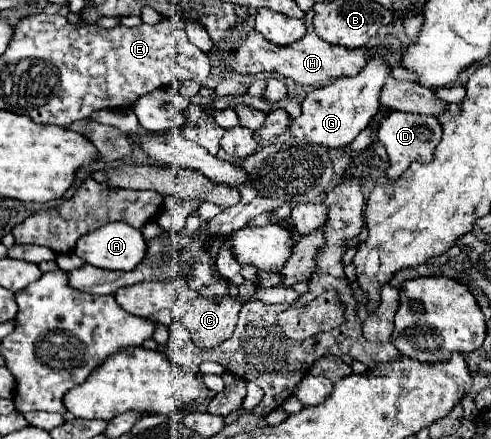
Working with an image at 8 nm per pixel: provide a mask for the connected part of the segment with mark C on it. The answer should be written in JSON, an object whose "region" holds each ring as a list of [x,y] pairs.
{"region":[[[183,267],[181,274],[170,280],[142,282],[142,284],[120,288],[114,298],[126,312],[136,314],[136,316],[152,316],[158,310],[168,310],[174,320],[182,322],[188,328],[192,342],[196,346],[214,348],[234,334],[236,322],[238,322],[238,312],[252,298],[252,294],[256,292],[256,286],[252,286],[252,282],[244,282],[238,296],[224,296],[220,300],[212,300],[212,298],[204,298],[202,294],[198,294],[196,290],[192,290],[188,286],[185,278],[188,271],[188,267]]]}

